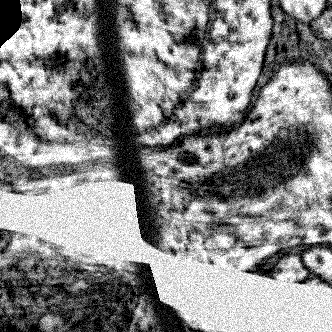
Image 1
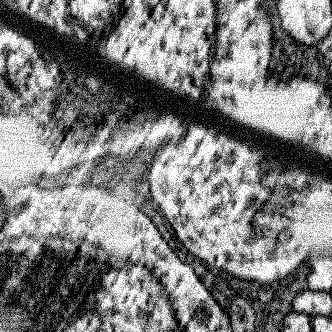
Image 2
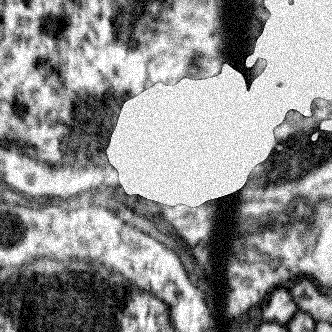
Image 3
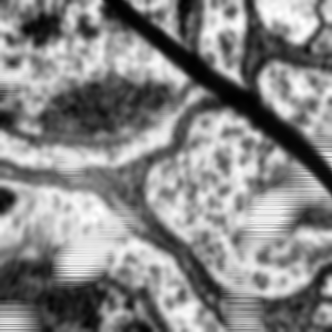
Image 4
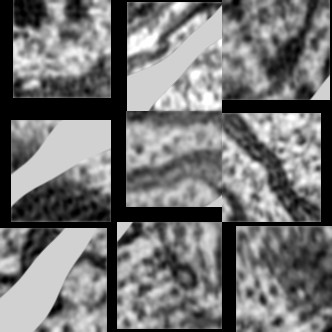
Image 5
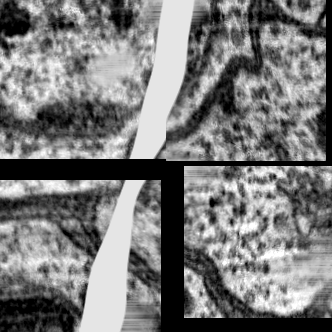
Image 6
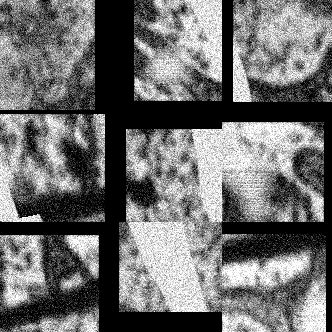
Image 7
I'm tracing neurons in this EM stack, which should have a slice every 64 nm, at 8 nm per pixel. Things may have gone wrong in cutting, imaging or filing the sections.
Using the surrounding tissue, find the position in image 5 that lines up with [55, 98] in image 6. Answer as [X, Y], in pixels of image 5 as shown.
[73, 80]

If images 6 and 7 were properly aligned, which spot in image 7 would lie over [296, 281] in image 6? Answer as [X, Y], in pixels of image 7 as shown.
[295, 41]

